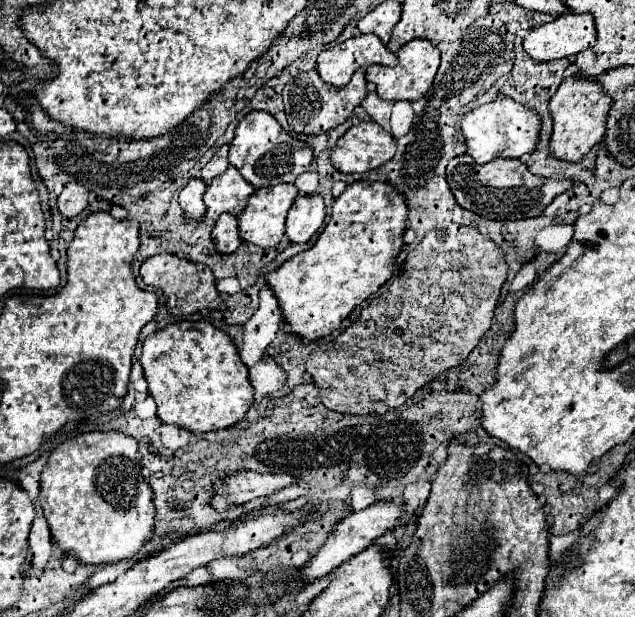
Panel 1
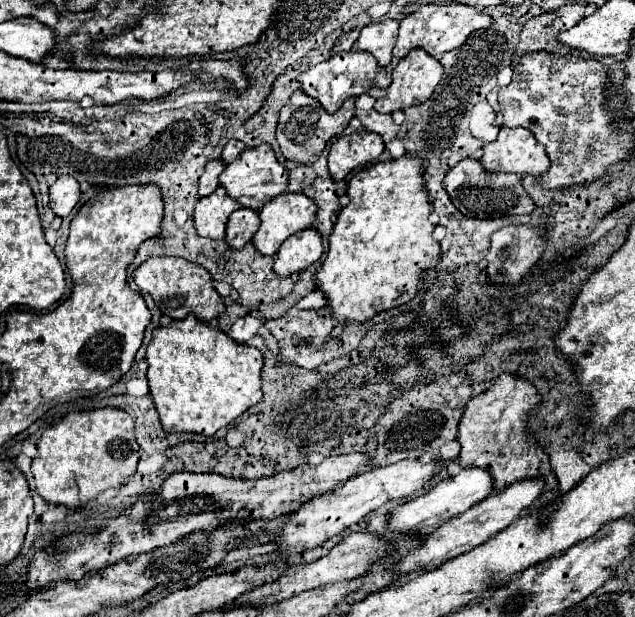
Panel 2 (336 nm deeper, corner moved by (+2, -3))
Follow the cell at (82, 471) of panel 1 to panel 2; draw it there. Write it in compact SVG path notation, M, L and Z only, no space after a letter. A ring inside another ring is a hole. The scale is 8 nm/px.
M96 408L84 412L70 412L58 424L44 430L38 440L38 454L32 458L32 474L36 478L38 494L50 504L64 504L70 508L86 506L100 492L118 488L122 478L132 476L138 464L138 442L134 436L134 420L118 408Z

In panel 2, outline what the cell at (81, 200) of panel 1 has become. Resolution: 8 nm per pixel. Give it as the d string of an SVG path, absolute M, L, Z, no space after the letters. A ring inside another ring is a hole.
M58 176L58 180L50 186L50 208L56 216L68 216L72 208L80 200L80 186L72 176Z

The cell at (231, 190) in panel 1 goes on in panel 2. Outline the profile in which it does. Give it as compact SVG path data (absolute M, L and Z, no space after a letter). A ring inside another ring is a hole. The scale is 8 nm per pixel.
M220 186L210 196L204 196L198 200L194 210L194 228L200 236L222 240L226 232L228 216L238 210L240 204L232 200L226 190Z

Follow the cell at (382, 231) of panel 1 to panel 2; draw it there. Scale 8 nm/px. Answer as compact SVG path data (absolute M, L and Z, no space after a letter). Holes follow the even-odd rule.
M404 154L398 160L376 162L356 172L348 182L348 206L338 214L338 222L330 234L328 256L316 274L316 286L328 298L328 308L338 320L364 322L386 308L403 305L410 300L407 292L418 288L422 274L434 268L440 260L440 244L432 238L434 224L428 220L430 202L422 178L422 160L414 154Z

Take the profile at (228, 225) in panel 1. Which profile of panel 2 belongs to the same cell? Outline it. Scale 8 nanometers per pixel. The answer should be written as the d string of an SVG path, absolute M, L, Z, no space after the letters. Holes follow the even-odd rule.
M238 208L236 212L232 212L230 220L228 220L228 228L226 228L226 242L232 248L242 248L246 242L252 240L252 236L256 234L260 226L260 216L258 210L250 210L250 208Z

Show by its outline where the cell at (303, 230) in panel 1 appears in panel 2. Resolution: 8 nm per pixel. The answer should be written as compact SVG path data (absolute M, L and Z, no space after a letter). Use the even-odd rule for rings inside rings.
M308 228L306 232L298 232L298 236L290 236L286 244L274 256L272 270L278 276L292 276L312 266L322 256L322 238L316 230Z

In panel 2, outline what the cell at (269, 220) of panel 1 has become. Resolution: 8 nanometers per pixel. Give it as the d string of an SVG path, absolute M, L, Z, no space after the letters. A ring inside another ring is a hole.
M280 194L260 210L262 224L252 238L252 244L260 254L274 256L286 238L312 228L316 210L316 202L304 194Z

